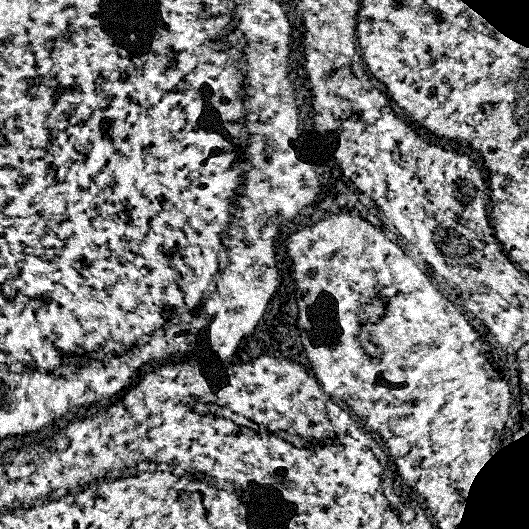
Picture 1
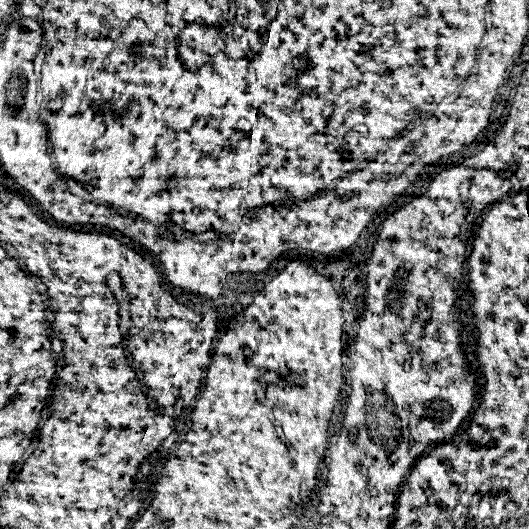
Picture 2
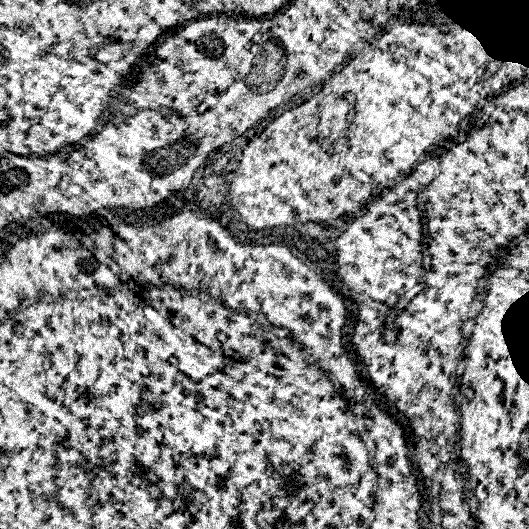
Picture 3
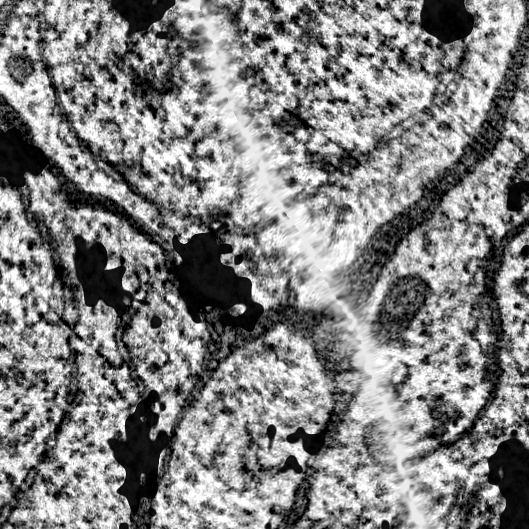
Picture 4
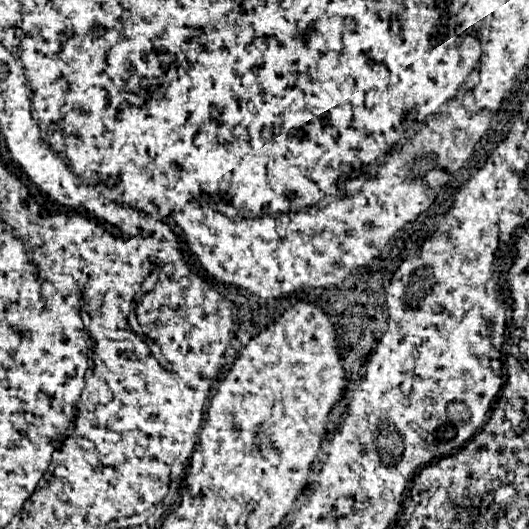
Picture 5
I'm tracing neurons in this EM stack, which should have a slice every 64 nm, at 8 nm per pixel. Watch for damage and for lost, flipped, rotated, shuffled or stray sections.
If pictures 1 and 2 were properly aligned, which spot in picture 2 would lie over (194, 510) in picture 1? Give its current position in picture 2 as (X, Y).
(14, 337)

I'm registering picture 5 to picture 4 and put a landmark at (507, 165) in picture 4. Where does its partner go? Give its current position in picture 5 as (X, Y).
(519, 161)

